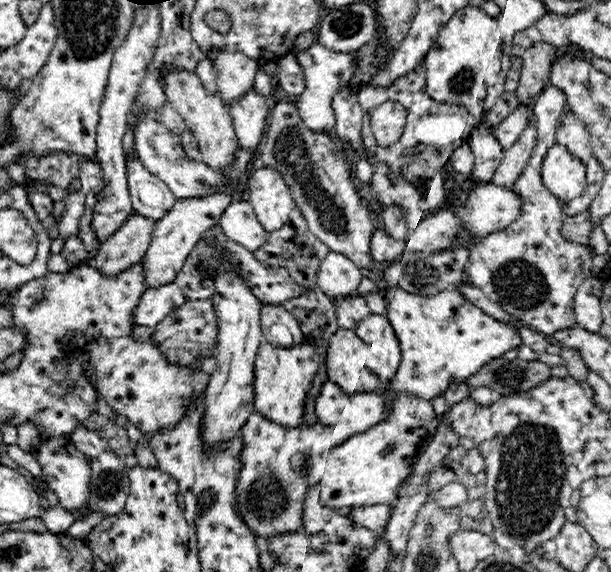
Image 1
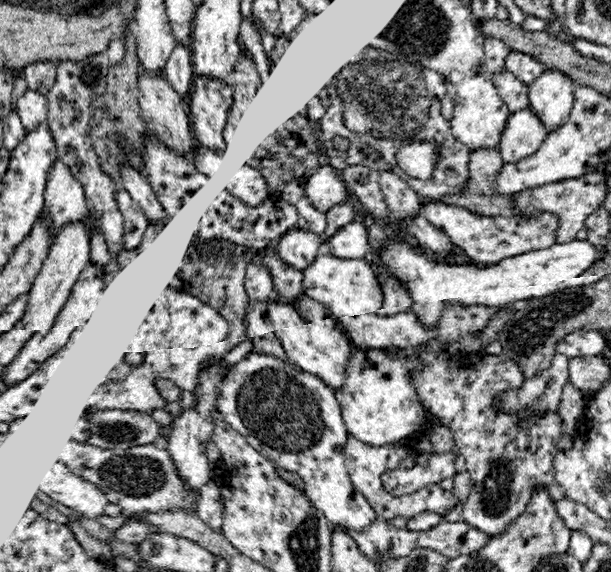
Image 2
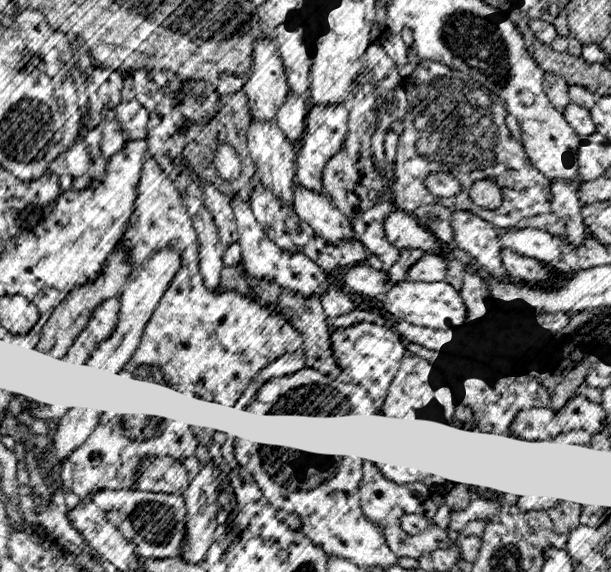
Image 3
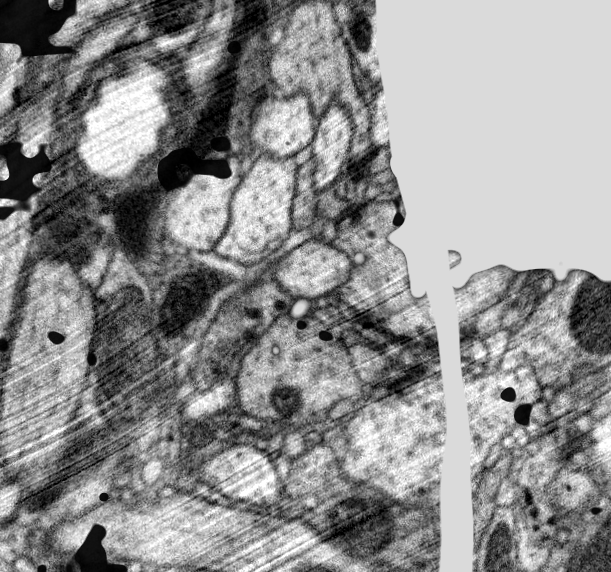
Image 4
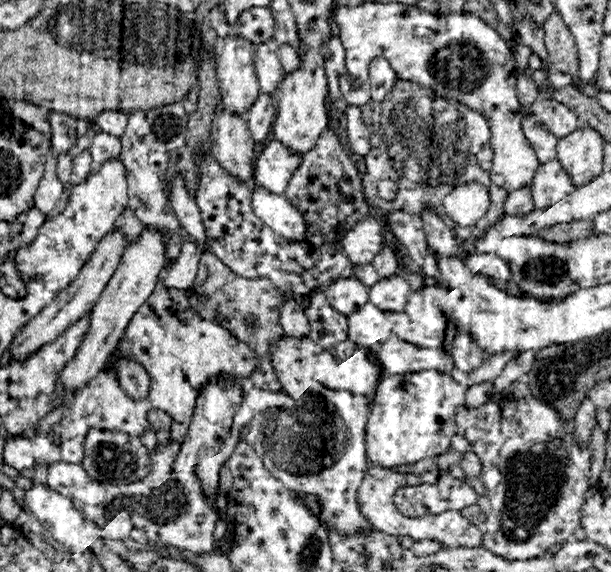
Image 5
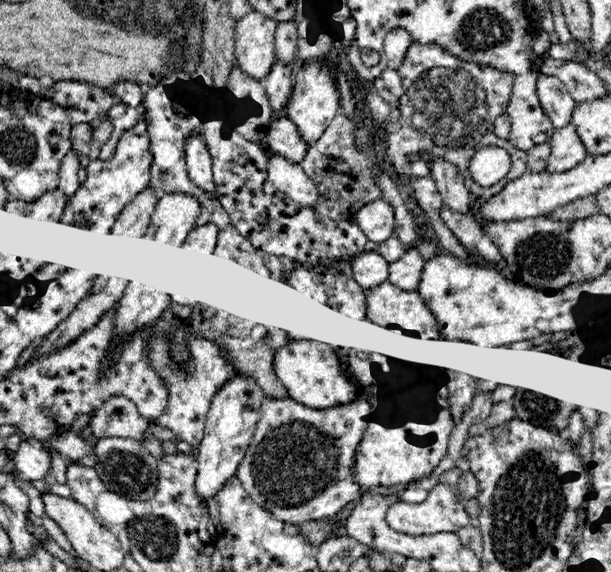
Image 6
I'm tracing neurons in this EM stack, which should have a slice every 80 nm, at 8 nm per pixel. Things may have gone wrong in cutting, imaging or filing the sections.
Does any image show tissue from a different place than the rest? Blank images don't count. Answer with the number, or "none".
4

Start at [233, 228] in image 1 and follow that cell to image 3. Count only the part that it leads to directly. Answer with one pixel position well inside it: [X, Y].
[322, 214]

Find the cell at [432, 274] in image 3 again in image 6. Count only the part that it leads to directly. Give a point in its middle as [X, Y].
[405, 274]

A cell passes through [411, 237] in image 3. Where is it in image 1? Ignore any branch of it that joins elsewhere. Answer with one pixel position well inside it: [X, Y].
[337, 276]

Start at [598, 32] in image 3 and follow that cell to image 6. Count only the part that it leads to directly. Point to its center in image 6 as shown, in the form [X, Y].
[573, 3]

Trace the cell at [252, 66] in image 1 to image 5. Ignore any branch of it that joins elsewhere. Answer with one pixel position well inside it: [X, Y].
[240, 87]

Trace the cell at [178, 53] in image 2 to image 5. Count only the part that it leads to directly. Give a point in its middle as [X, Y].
[260, 118]

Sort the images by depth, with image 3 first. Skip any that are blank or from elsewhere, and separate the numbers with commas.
3, 2, 5, 6, 1

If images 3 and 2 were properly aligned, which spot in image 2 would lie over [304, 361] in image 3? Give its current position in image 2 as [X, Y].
[261, 345]

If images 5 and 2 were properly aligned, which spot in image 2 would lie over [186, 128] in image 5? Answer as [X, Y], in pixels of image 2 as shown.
[110, 75]

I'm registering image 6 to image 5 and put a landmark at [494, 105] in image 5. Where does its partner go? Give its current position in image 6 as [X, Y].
[513, 69]

